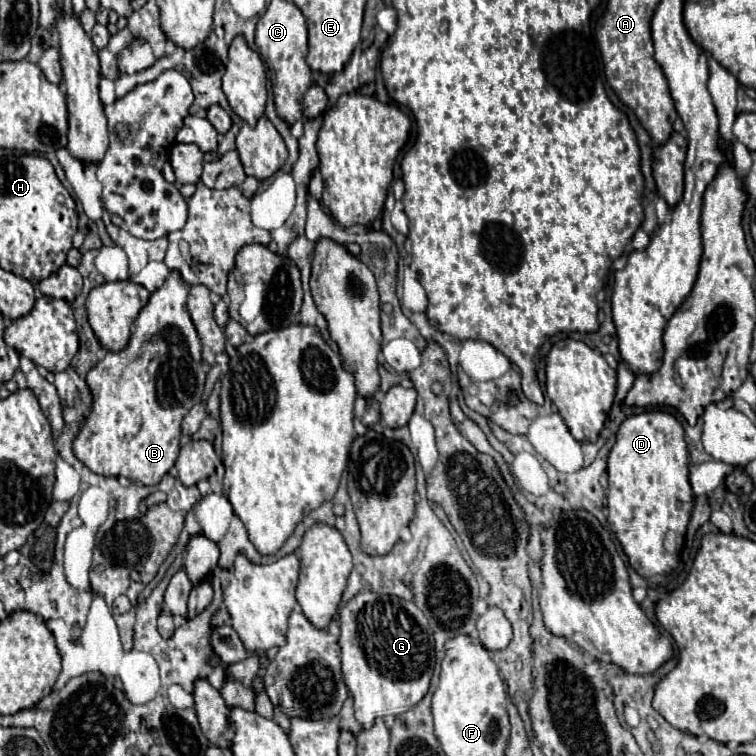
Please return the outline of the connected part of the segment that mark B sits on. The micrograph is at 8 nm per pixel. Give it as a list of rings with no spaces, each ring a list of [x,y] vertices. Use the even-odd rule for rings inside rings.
[[[169,271],[163,285],[149,297],[147,305],[135,319],[135,329],[127,347],[117,353],[105,353],[105,357],[87,373],[87,385],[93,401],[77,437],[73,439],[73,453],[93,473],[103,477],[125,477],[141,485],[155,485],[175,465],[183,415],[201,399],[205,383],[201,341],[187,313],[187,293],[189,285],[183,283],[179,271]]]

